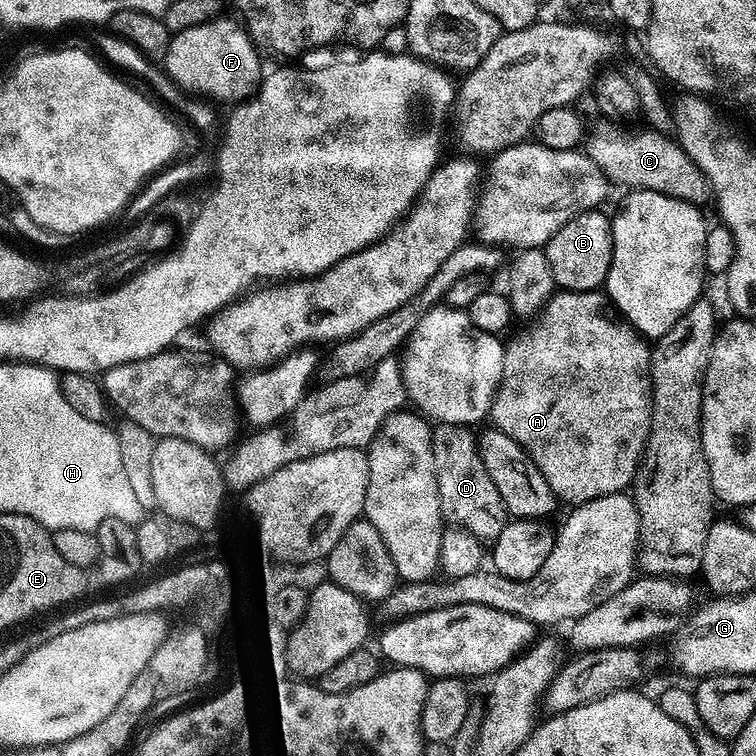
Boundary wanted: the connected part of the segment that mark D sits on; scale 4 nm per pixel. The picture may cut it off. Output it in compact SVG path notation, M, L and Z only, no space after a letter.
M437 423L432 429L432 449L438 478L440 501L450 513L453 521L459 522L469 532L479 538L495 538L504 529L510 517L508 507L498 494L498 486L486 472L486 466L480 457L478 436L471 427L462 424Z

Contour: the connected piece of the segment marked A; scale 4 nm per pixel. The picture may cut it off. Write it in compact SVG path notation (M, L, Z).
M600 290L595 292L557 291L532 326L533 328L525 336L507 341L504 350L504 373L500 379L496 399L492 402L490 420L496 423L493 425L499 431L514 438L514 442L518 442L528 451L528 455L532 457L538 470L542 470L546 482L550 482L553 494L561 501L569 500L569 505L579 506L615 492L624 492L627 484L629 487L635 481L637 472L640 471L640 462L644 459L644 448L648 444L648 432L652 429L652 348L649 341L631 324L613 315L607 295Z

